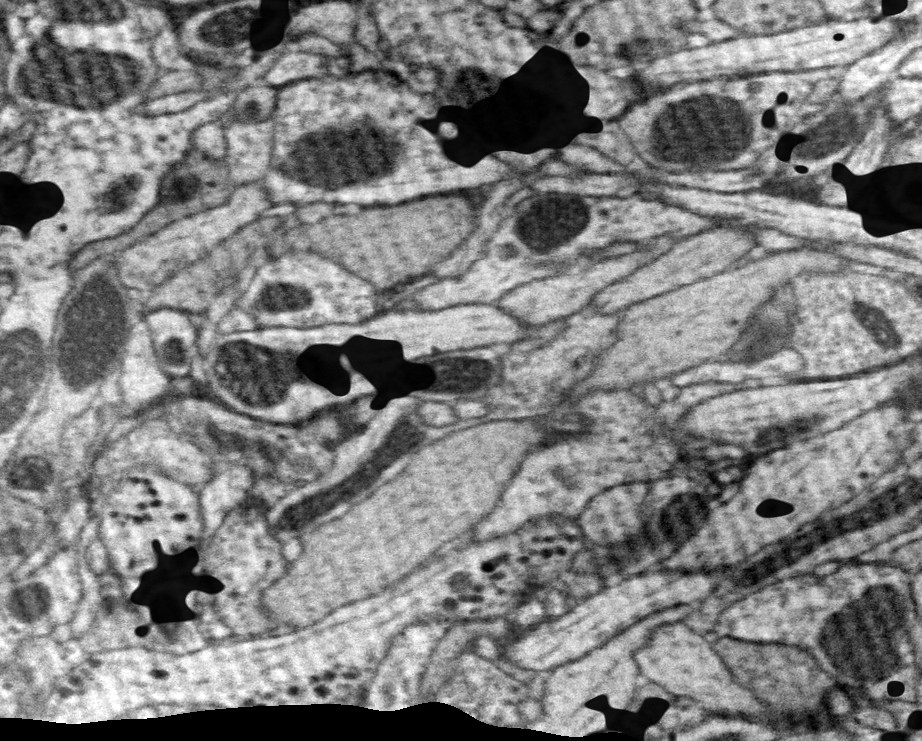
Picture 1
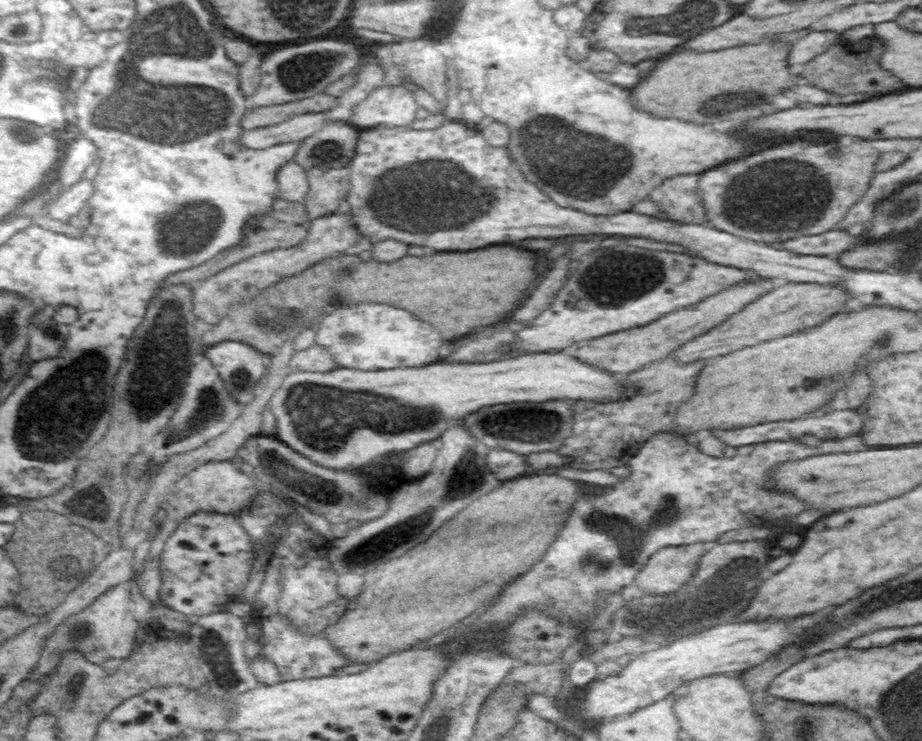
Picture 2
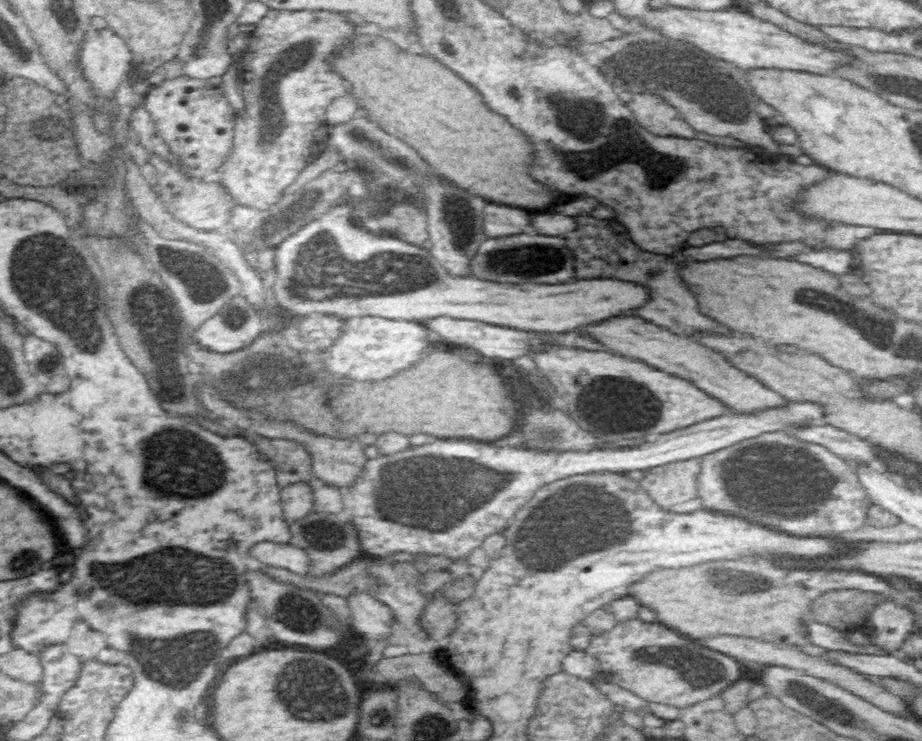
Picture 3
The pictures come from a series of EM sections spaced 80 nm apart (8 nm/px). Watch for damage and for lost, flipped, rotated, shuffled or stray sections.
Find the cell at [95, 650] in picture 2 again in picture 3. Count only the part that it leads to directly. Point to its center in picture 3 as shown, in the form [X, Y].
[104, 58]

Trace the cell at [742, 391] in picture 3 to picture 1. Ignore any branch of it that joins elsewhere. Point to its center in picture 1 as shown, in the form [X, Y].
[536, 302]

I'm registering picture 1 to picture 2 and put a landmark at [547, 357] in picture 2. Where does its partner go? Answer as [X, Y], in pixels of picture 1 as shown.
[481, 305]

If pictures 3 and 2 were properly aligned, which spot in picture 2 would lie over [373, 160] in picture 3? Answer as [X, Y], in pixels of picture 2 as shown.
[384, 527]

